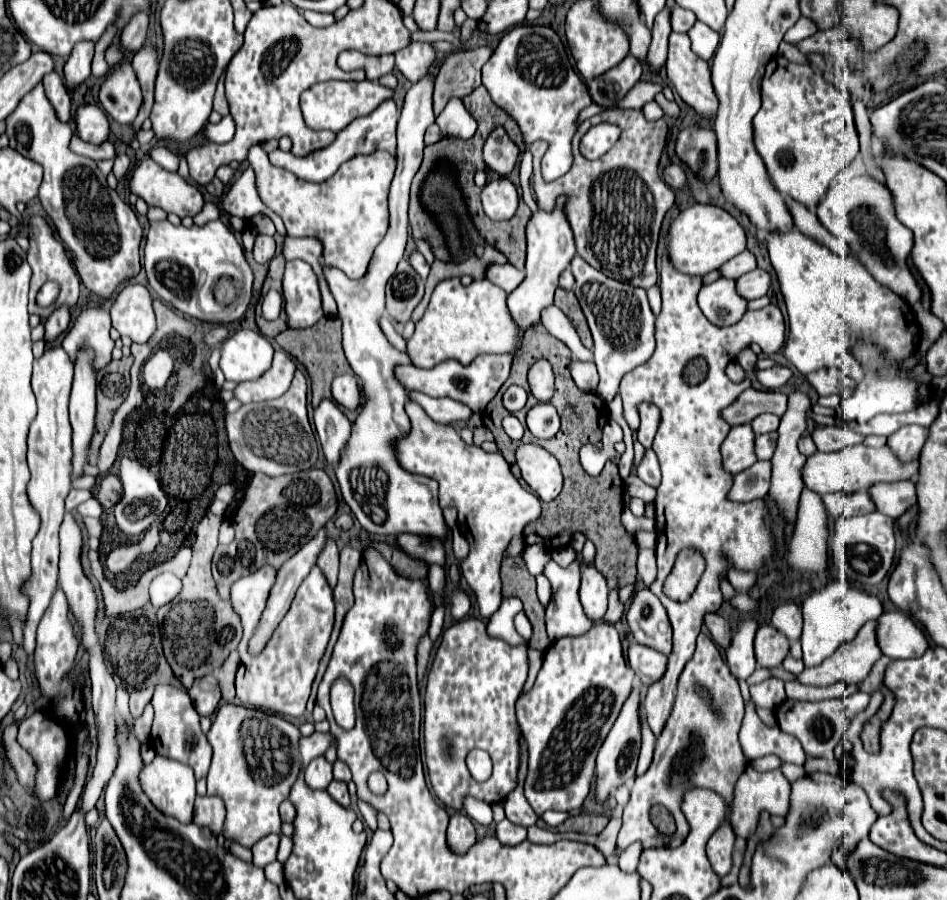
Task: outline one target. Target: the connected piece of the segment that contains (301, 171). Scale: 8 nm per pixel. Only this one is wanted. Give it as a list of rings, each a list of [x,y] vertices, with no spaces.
[[[387,99],[373,113],[369,113],[367,117],[359,117],[359,119],[351,121],[343,131],[337,133],[335,141],[329,147],[313,151],[313,153],[309,153],[305,157],[295,157],[293,153],[285,153],[281,149],[275,149],[273,153],[269,153],[269,161],[275,167],[283,167],[283,169],[291,171],[293,175],[297,175],[297,177],[301,177],[305,181],[323,183],[339,169],[339,165],[343,161],[355,157],[357,153],[373,153],[377,149],[383,149],[383,151],[389,151],[391,155],[395,155],[395,127],[397,127],[397,119],[399,119],[399,111],[397,111],[395,101]]]

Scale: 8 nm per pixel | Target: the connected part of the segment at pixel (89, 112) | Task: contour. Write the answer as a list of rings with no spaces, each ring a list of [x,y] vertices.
[[[79,105],[75,115],[75,129],[77,135],[87,143],[103,143],[109,137],[109,121],[103,109],[97,105]]]

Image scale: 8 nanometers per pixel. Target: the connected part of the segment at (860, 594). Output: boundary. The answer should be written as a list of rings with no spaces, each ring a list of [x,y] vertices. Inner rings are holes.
[[[831,583],[823,587],[821,591],[811,593],[801,603],[801,615],[803,615],[803,635],[801,635],[801,647],[803,647],[803,663],[805,667],[815,667],[833,651],[845,643],[851,641],[857,631],[869,621],[877,619],[883,613],[883,607],[875,595],[869,595],[865,591],[853,589],[847,583]]]

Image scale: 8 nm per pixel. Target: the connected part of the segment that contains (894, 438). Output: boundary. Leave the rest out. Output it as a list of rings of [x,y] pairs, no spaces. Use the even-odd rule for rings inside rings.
[[[905,425],[887,439],[887,447],[897,455],[899,461],[909,463],[919,457],[917,453],[921,451],[921,447],[925,443],[925,435],[927,435],[925,427]]]

